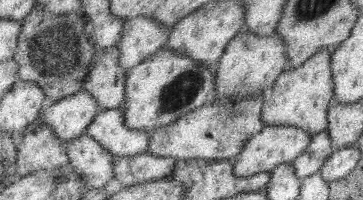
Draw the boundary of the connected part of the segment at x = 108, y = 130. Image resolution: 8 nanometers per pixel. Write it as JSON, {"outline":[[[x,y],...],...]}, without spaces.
{"outline":[[[125,105],[118,109],[104,110],[97,115],[86,134],[106,147],[106,151],[110,151],[116,159],[147,153],[152,134],[131,128],[126,120]]]}

